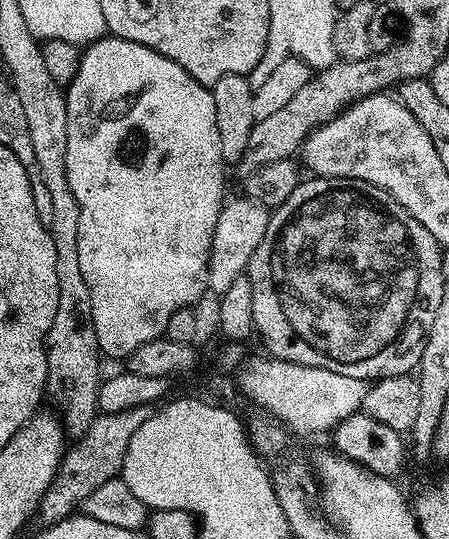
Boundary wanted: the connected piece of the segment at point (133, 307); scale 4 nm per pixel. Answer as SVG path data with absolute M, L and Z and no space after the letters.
M102 37L82 50L79 69L65 91L65 104L67 105L67 181L79 205L79 269L83 269L83 281L87 281L87 289L91 289L91 317L102 356L109 358L110 355L113 359L125 361L131 353L135 353L135 349L139 349L139 345L147 345L147 341L162 338L167 329L167 321L173 313L192 308L200 301L201 294L206 294L209 285L207 269L211 257L211 241L215 237L215 225L219 221L219 213L227 199L227 194L225 195L227 164L221 158L219 149L219 125L215 125L215 101L212 90L206 84L195 81L191 73L175 65L175 61L163 57L163 53L155 53L155 49L147 49L147 45L139 45L135 41Z

